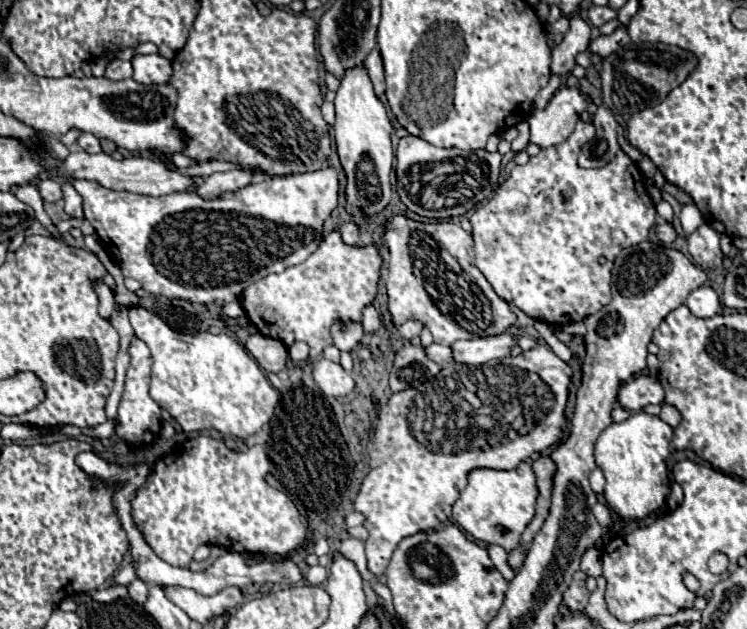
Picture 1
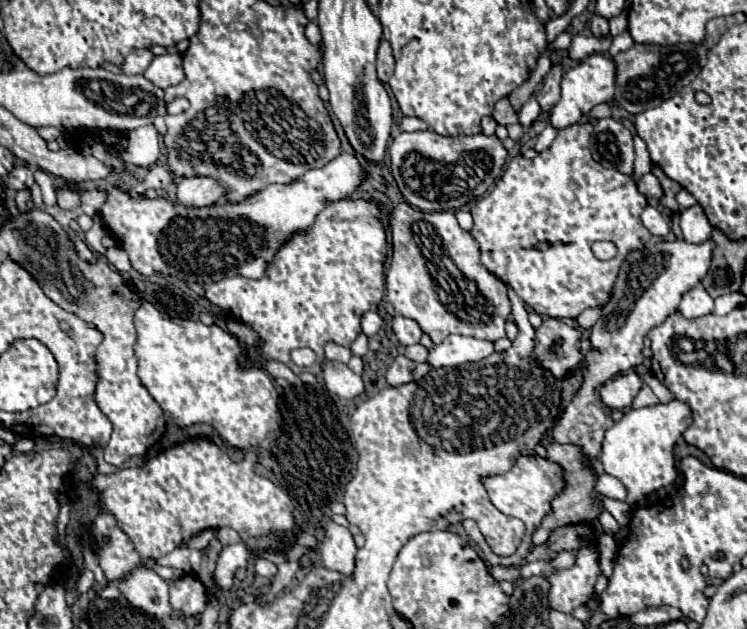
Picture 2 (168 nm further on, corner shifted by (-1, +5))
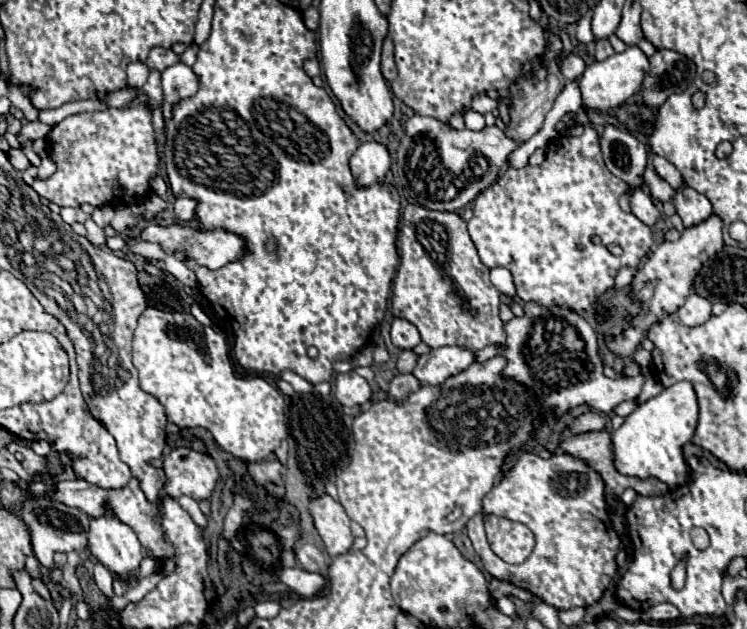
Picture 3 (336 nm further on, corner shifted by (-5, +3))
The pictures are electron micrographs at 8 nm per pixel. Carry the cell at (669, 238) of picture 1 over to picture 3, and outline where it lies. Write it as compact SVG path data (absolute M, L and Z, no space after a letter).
M636 188L636 190L630 190L630 194L632 194L632 200L630 200L630 204L632 204L632 214L638 218L638 220L642 220L646 226L656 226L658 222L660 222L660 212L658 212L658 208L654 206L654 202L652 202L652 198L648 196L648 194L644 194L640 188Z

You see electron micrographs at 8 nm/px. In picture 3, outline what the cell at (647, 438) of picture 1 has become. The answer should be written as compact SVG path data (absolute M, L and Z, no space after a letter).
M678 382L664 388L662 394L640 404L624 424L612 434L614 468L624 476L634 476L640 480L658 478L668 486L680 486L686 482L688 466L682 456L682 446L694 436L698 422L698 402L696 392L690 382Z

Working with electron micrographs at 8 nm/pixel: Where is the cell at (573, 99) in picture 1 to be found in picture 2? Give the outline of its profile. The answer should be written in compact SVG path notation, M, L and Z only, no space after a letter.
M596 52L592 56L588 56L586 60L582 60L580 64L576 64L574 68L570 68L564 78L562 78L562 98L560 102L552 108L548 122L554 128L566 128L572 126L574 122L580 120L580 116L584 112L590 112L594 106L602 104L602 102L610 102L614 98L614 86L616 86L616 66L614 60Z

